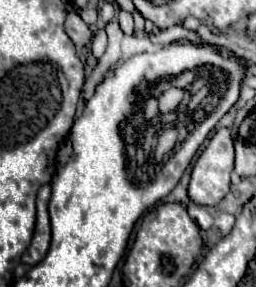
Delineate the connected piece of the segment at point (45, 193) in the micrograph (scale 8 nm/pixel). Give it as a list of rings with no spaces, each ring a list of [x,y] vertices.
[[[43,185],[37,191],[37,223],[35,223],[35,235],[27,251],[23,253],[23,263],[35,265],[43,259],[47,253],[47,247],[51,243],[51,227],[49,227],[49,213],[47,213],[47,203],[51,197],[51,185]]]

